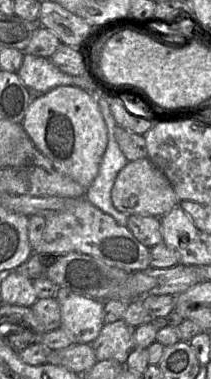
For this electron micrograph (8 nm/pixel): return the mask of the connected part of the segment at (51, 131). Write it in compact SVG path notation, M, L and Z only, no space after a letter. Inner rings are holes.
M73 85L55 87L31 100L21 124L57 171L85 188L92 184L108 143L106 124L93 95Z

